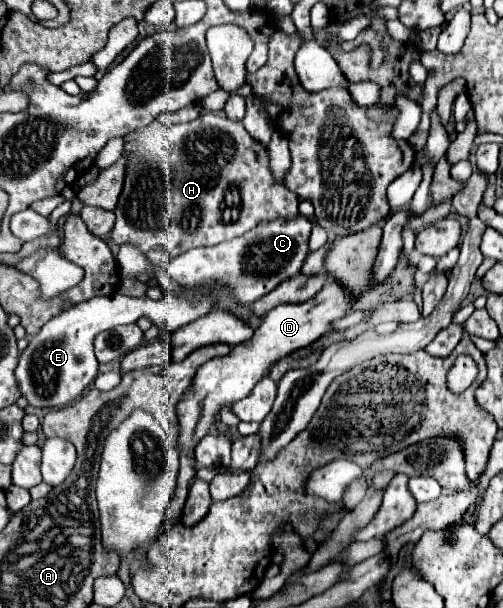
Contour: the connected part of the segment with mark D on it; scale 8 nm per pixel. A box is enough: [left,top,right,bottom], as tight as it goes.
[166,281,350,525]

